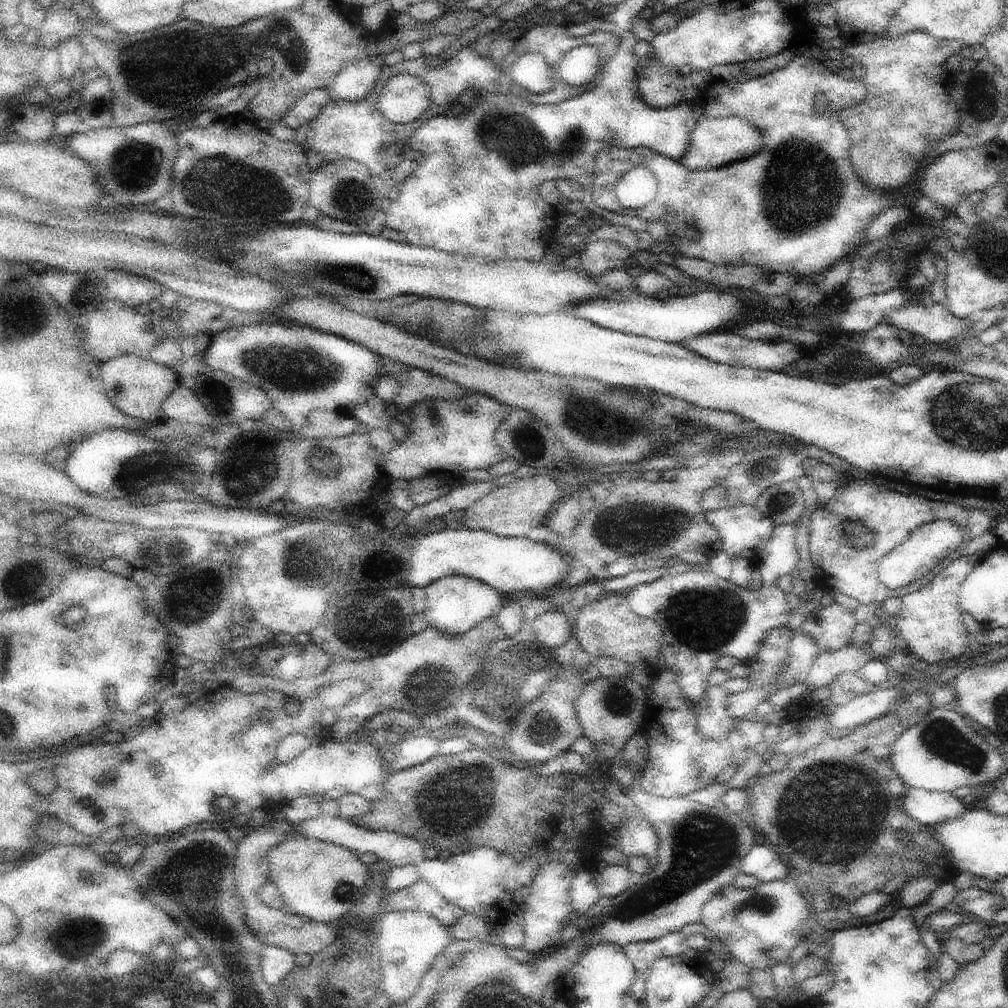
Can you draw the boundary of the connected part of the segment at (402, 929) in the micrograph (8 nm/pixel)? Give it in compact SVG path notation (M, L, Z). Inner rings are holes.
M387 910L382 914L377 947L383 968L383 991L388 995L391 1006L402 1005L418 992L435 958L453 943L449 928L436 917L420 911Z

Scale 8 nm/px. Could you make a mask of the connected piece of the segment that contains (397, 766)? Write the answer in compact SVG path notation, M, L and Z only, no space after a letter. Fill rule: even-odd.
M423 731L402 740L394 762L387 765L387 768L391 768L393 771L403 771L423 762L428 762L439 753L440 739L441 736L438 734Z

